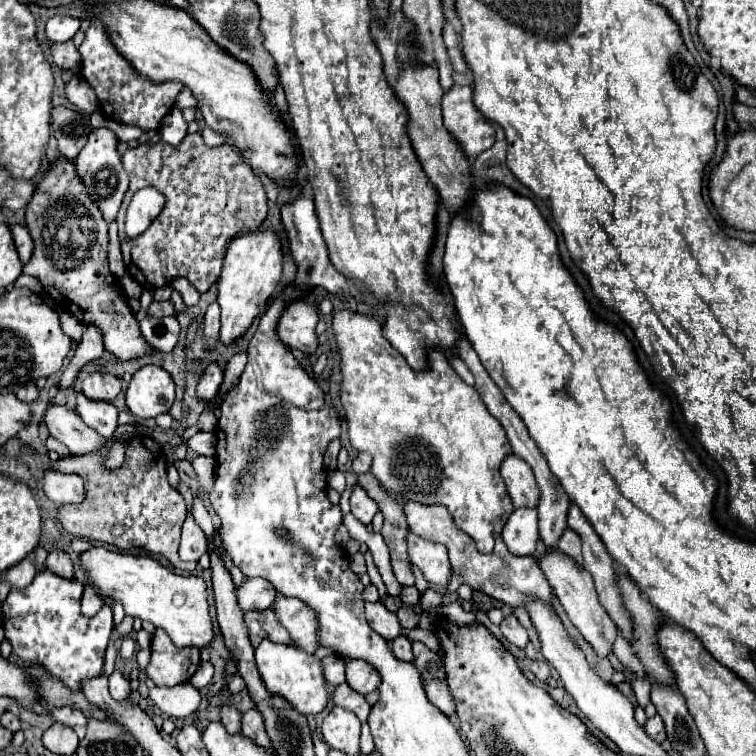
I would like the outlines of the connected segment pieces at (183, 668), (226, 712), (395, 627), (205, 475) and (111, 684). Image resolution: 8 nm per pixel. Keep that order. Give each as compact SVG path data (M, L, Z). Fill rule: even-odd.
M162 628L154 630L146 674L156 686L176 686L188 682L196 668L198 648L176 648Z
M224 706L222 708L222 724L230 734L240 734L240 722L242 722L242 712L234 706Z
M374 602L374 604L366 604L366 620L370 624L372 630L376 630L382 638L386 638L388 642L392 638L396 638L400 634L400 622L396 618L394 612L388 612L384 608L384 604Z
M198 456L198 458L192 462L192 466L194 466L196 474L198 474L198 484L210 492L210 488L214 486L214 470L216 470L214 458Z
M114 670L110 674L110 680L108 680L108 690L110 690L110 696L114 700L124 702L128 698L128 694L130 694L130 684L128 684L128 680L118 670Z

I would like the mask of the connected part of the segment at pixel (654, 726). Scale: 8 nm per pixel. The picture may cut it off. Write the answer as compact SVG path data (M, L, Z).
M658 716L650 718L650 720L644 724L644 730L646 730L646 734L648 734L652 740L656 740L656 742L664 742L664 740L666 740L664 722L662 722L662 718L658 718Z

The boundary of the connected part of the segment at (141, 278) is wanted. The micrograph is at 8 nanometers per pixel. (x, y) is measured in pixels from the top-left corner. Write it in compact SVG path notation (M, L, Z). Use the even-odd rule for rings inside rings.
M196 132L196 134L188 134L184 142L178 146L166 142L156 142L156 144L148 142L148 144L140 144L138 148L128 148L126 154L122 156L122 164L130 176L130 188L118 212L118 226L120 226L118 234L122 240L124 240L126 208L134 192L138 192L144 186L154 186L154 188L162 188L162 194L166 196L166 206L160 218L156 218L156 222L152 222L152 226L138 238L122 242L122 256L124 256L126 270L144 288L162 288L168 286L174 278L184 276L200 294L208 292L208 288L218 280L226 246L240 232L254 232L266 220L268 198L262 186L262 178L250 168L250 164L246 166L246 162L230 144L208 148L202 140L202 134Z

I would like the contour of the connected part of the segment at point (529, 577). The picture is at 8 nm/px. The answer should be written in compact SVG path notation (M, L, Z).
M404 498L402 506L404 506L408 526L414 534L442 542L448 548L450 564L452 564L452 570L454 570L448 592L456 592L460 584L468 584L472 590L484 592L484 594L488 594L496 600L502 600L508 606L522 606L522 598L526 594L538 594L538 598L546 598L548 602L552 602L552 588L548 586L548 580L544 578L540 566L534 562L532 556L524 558L524 556L510 554L500 536L496 536L494 550L490 554L482 554L482 552L476 550L474 540L454 526L454 520L450 518L446 508L426 506L426 504L414 502L410 498Z

